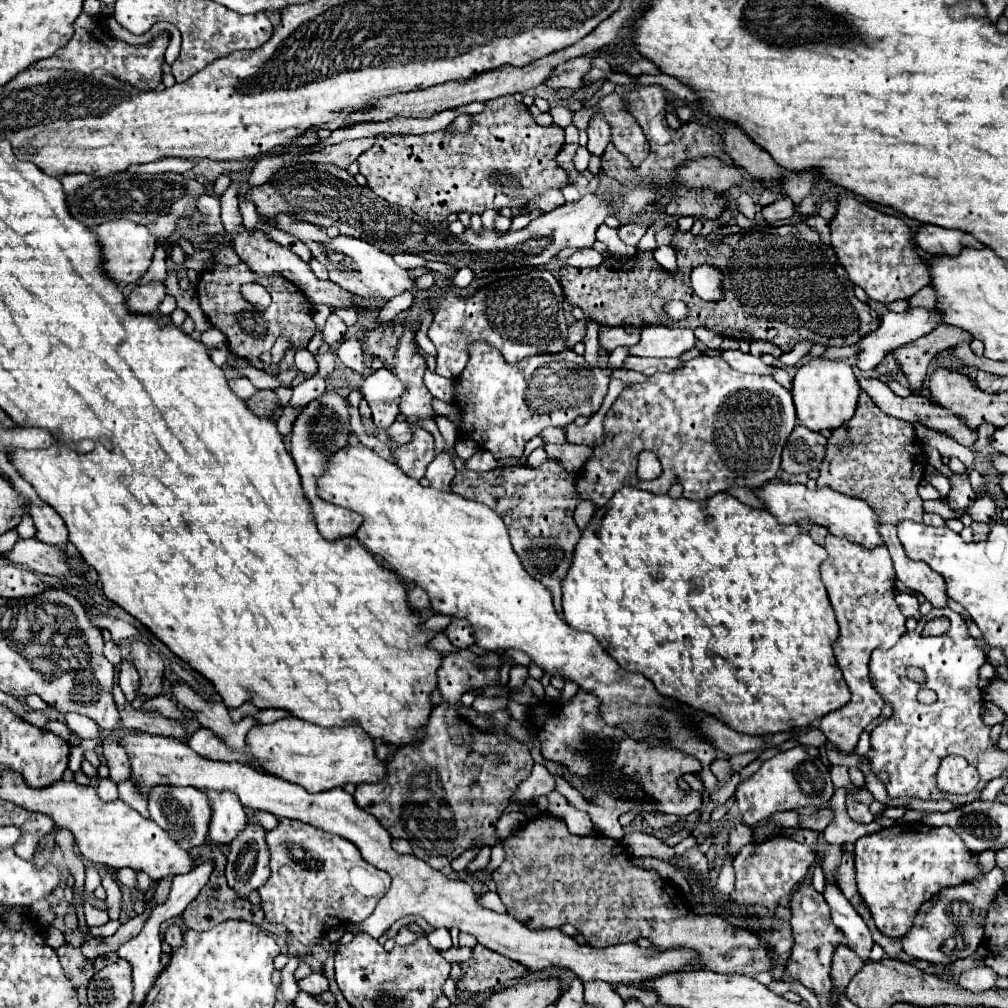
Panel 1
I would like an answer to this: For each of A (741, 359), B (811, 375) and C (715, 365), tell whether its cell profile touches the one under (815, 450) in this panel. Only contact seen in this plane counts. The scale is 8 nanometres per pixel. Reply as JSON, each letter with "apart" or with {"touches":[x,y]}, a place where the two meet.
{"A":"apart","B":{"touches":[811,430]},"C":{"touches":[784,447]}}

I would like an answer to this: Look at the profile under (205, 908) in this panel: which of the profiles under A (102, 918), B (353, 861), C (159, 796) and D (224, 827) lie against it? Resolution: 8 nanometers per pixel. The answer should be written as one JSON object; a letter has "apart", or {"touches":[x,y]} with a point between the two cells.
{"A":"apart","B":{"touches":[273,922]},"C":{"touches":[199,846]},"D":{"touches":[217,845]}}

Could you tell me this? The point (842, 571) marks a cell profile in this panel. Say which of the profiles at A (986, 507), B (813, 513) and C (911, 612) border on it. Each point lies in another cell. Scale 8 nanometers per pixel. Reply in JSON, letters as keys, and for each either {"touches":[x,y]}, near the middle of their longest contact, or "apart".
{"A":"apart","B":{"touches":[855,542]},"C":{"touches":[898,606]}}

